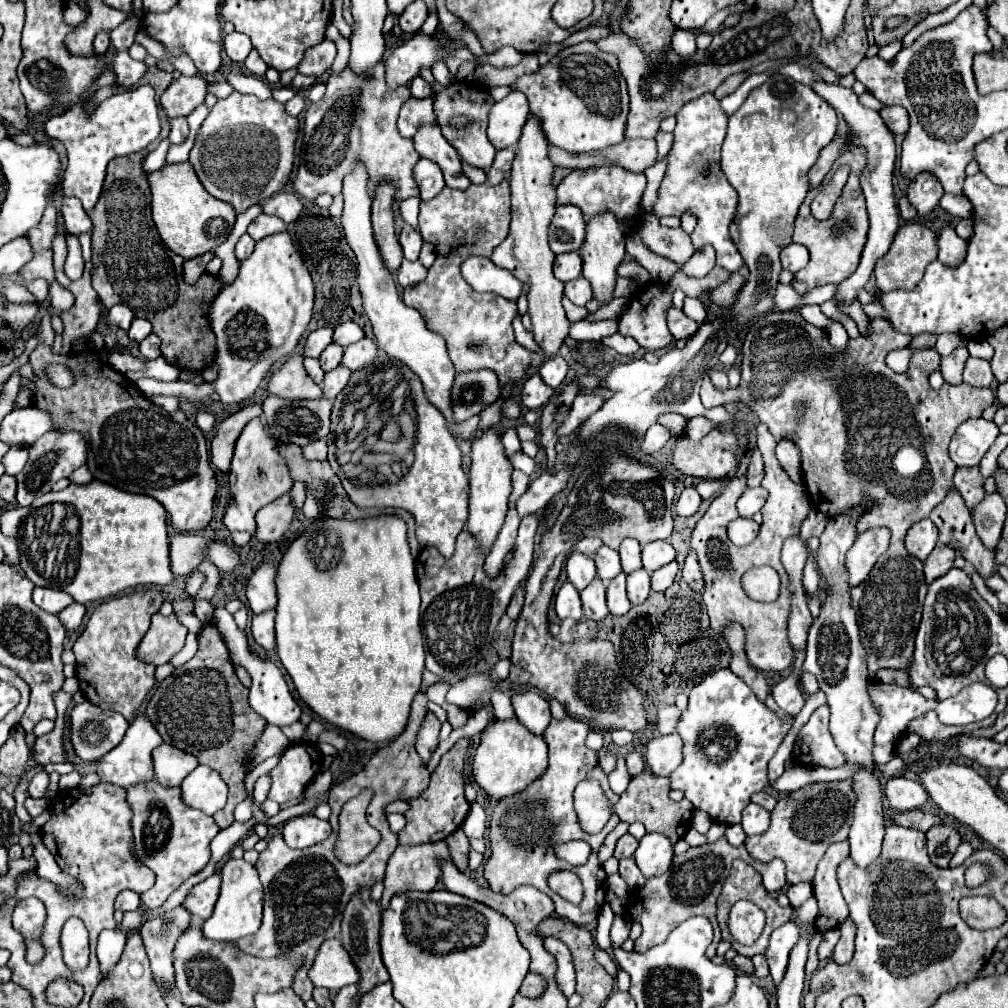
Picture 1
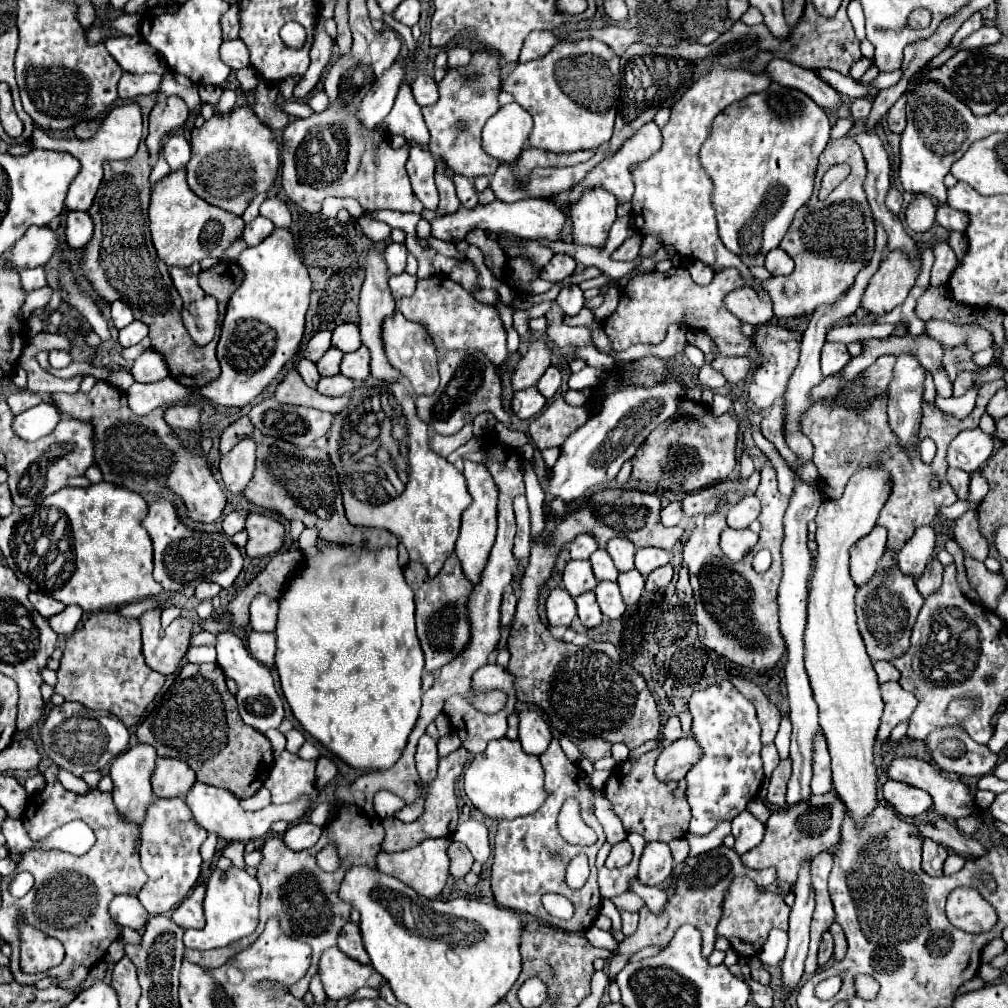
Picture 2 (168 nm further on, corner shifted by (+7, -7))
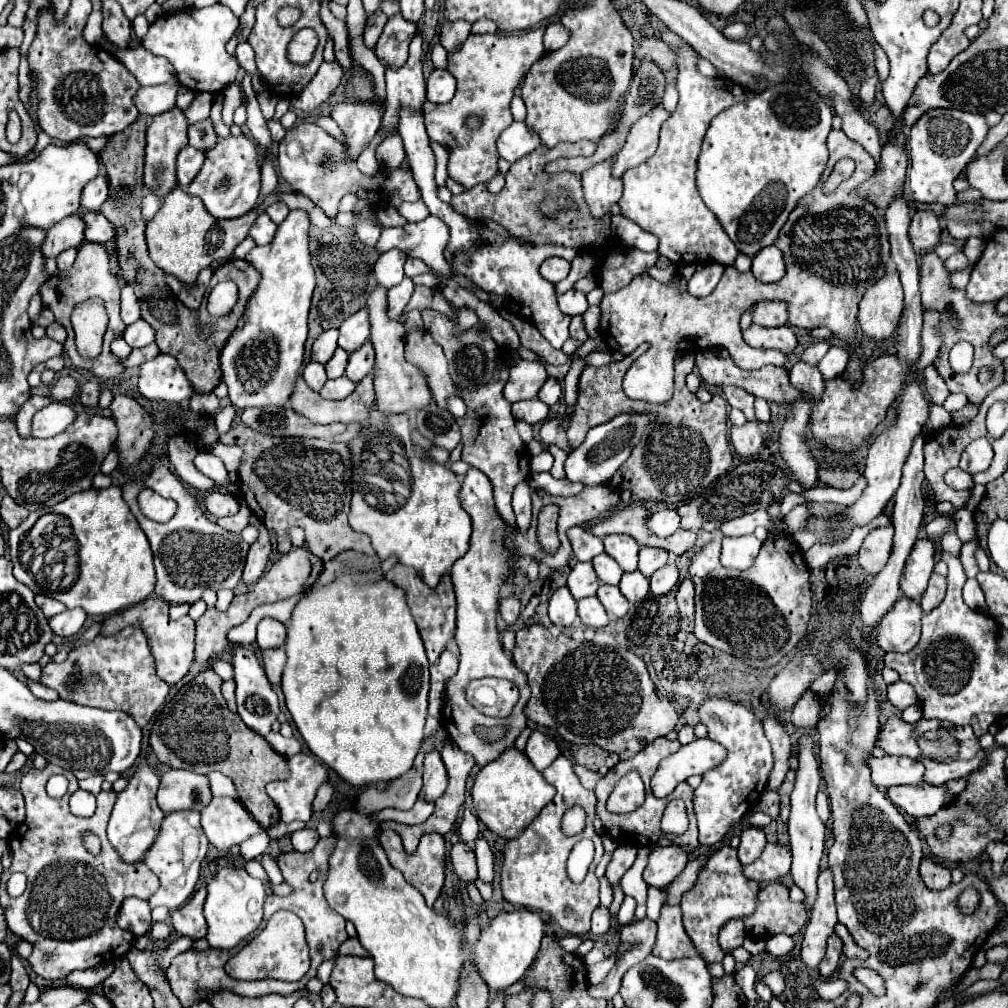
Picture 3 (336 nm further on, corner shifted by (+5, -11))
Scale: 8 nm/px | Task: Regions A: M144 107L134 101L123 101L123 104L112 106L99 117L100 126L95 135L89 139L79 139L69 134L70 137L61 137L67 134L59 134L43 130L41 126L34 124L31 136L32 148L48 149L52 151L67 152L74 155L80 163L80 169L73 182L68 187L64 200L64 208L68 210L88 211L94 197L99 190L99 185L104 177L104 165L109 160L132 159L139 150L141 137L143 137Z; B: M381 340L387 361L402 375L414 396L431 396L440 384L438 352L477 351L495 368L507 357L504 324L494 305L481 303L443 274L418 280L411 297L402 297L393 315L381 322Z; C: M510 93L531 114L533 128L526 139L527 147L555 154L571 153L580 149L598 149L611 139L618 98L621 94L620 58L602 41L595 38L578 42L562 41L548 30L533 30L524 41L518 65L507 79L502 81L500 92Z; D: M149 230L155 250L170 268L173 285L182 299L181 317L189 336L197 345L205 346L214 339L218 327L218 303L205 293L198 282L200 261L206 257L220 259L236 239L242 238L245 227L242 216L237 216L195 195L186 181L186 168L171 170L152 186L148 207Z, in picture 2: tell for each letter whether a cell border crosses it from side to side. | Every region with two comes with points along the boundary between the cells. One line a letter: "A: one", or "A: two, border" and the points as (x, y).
A: one
B: two, border (397, 308), (407, 319), (418, 322), (424, 328), (437, 352)
C: two, border (562, 42), (555, 44), (540, 58), (518, 63)
D: two, border (198, 262), (192, 262), (188, 266), (174, 265), (170, 268)

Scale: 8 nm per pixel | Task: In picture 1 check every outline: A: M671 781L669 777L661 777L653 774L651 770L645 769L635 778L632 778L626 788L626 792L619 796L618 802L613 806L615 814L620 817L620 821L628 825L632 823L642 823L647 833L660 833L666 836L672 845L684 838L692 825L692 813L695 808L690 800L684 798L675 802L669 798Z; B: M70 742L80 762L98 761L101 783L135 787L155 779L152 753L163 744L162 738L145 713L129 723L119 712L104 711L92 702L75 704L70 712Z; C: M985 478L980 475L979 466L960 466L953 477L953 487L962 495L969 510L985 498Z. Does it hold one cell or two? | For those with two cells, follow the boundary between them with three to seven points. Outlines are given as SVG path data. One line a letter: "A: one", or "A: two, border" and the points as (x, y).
A: one
B: two, border (129, 723), (121, 742), (97, 760)
C: one

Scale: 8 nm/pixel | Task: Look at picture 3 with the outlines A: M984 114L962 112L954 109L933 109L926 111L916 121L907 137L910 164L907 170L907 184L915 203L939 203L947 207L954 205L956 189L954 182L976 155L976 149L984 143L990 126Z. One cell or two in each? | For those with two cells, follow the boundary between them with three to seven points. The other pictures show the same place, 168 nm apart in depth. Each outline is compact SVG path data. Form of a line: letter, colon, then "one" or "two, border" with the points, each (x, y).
A: one

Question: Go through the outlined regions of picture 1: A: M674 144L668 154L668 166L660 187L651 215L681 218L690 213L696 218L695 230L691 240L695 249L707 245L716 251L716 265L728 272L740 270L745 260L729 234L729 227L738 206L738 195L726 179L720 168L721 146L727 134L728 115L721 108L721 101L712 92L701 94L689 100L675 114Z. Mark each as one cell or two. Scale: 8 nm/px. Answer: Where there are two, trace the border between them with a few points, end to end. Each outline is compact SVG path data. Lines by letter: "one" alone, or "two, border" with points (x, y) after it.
A: one

